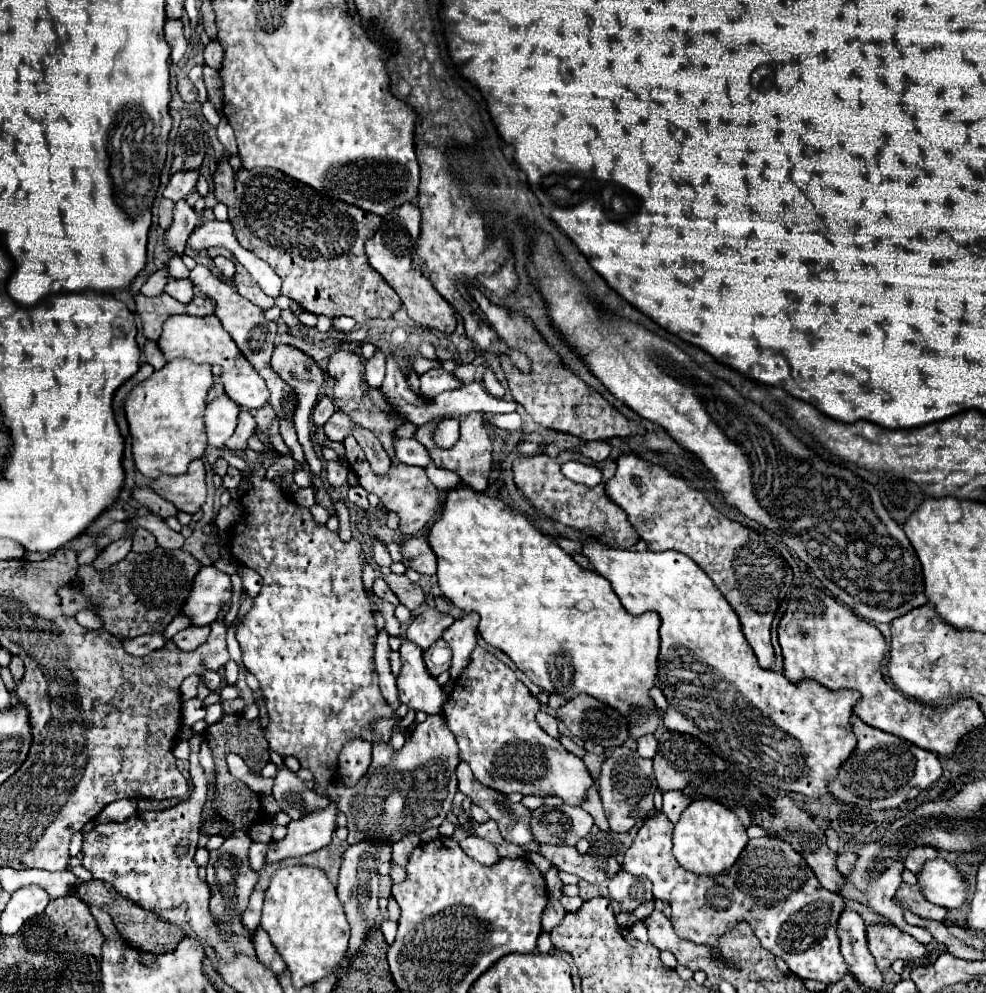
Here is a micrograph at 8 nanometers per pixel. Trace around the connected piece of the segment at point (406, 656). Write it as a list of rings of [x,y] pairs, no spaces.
[[[402,638],[400,646],[402,654],[402,670],[398,676],[398,698],[402,704],[414,710],[424,710],[426,714],[440,714],[442,706],[446,702],[446,694],[442,692],[440,684],[432,674],[428,674],[428,668],[422,660],[422,650]]]

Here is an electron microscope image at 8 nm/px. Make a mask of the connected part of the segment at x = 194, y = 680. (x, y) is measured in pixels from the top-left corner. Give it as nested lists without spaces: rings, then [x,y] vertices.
[[[188,676],[182,686],[180,686],[180,694],[184,700],[190,700],[190,698],[196,698],[198,696],[198,684],[200,684],[200,678],[198,676]]]

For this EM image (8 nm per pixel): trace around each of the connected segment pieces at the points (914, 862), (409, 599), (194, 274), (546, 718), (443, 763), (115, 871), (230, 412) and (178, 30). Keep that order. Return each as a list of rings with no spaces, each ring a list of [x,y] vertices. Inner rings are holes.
[[[918,846],[918,848],[914,848],[914,850],[908,854],[908,858],[906,858],[906,868],[912,870],[914,874],[918,874],[918,872],[920,872],[920,866],[924,866],[924,862],[928,862],[928,860],[932,860],[932,858],[936,858],[936,856],[938,856],[938,852],[936,852],[934,848]]]
[[[388,574],[388,576],[384,576],[384,580],[390,586],[390,590],[398,596],[400,604],[404,604],[406,608],[416,610],[424,602],[422,588],[414,582],[410,582],[406,574]]]
[[[196,266],[192,272],[190,272],[190,280],[198,286],[198,290],[202,294],[206,294],[208,298],[216,300],[216,316],[220,318],[224,330],[232,336],[232,340],[240,346],[240,352],[250,360],[250,364],[260,372],[260,376],[266,380],[268,384],[268,390],[270,390],[270,404],[274,406],[276,414],[282,416],[282,408],[280,408],[280,402],[282,402],[282,396],[284,394],[292,394],[292,388],[272,370],[272,366],[268,366],[268,358],[272,356],[272,350],[274,350],[274,338],[278,334],[278,324],[276,322],[268,322],[264,318],[264,310],[256,304],[252,304],[250,300],[242,298],[232,286],[228,286],[226,282],[222,282],[218,276],[214,276],[206,266]]]
[[[540,710],[538,714],[536,714],[536,722],[542,726],[542,730],[544,732],[548,732],[550,736],[554,736],[554,738],[558,738],[558,722],[556,722],[556,718],[554,716],[550,716],[548,712],[544,712],[544,710]]]
[[[428,716],[426,722],[416,724],[412,730],[410,740],[404,744],[402,750],[394,752],[390,744],[374,744],[372,746],[372,764],[364,778],[354,788],[346,788],[342,784],[332,784],[326,790],[318,790],[326,796],[330,796],[332,802],[336,802],[338,810],[346,814],[348,818],[348,844],[356,842],[398,842],[404,834],[410,832],[424,832],[432,826],[440,826],[446,818],[446,814],[452,810],[452,800],[456,794],[456,764],[458,758],[458,746],[454,740],[454,734],[448,730],[446,720],[442,716]]]
[[[192,734],[190,736],[190,778],[192,778],[192,794],[188,800],[160,812],[136,812],[126,822],[110,822],[110,824],[98,824],[92,828],[90,834],[86,834],[84,846],[82,846],[82,866],[92,874],[96,880],[104,880],[112,884],[124,898],[130,898],[144,910],[164,910],[164,908],[176,908],[182,902],[188,904],[187,918],[192,930],[200,940],[216,952],[216,958],[224,964],[230,964],[236,958],[236,952],[242,956],[256,958],[256,950],[250,940],[232,936],[228,944],[224,944],[218,938],[216,922],[212,920],[208,912],[208,900],[210,890],[204,880],[198,876],[198,866],[194,864],[194,852],[200,838],[200,824],[202,824],[202,808],[207,799],[207,781],[204,780],[204,771],[198,761],[202,736]],[[188,840],[188,850],[184,854],[178,854],[178,842]]]
[[[220,396],[214,402],[210,402],[204,414],[208,444],[222,448],[224,442],[230,438],[230,434],[236,430],[238,416],[240,416],[240,406],[236,406],[232,398]]]
[[[166,20],[164,24],[164,36],[172,48],[172,54],[170,54],[170,60],[174,64],[178,64],[182,60],[182,56],[186,54],[186,48],[188,48],[188,40],[184,36],[184,26],[182,26],[182,20]]]

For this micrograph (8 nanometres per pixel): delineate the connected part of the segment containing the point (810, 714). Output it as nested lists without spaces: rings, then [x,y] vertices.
[[[596,540],[584,542],[582,552],[596,572],[610,580],[622,606],[630,614],[654,610],[662,618],[658,684],[670,704],[670,708],[664,712],[664,726],[668,730],[700,738],[704,744],[716,750],[726,764],[736,766],[744,776],[766,786],[784,792],[798,792],[808,798],[822,798],[830,794],[828,782],[836,778],[840,766],[844,766],[848,760],[848,754],[856,750],[856,736],[852,734],[852,706],[860,702],[860,694],[856,694],[856,690],[830,692],[828,688],[810,680],[792,684],[788,678],[784,678],[784,674],[760,668],[750,644],[742,634],[736,612],[718,592],[708,574],[692,562],[692,558],[676,550],[620,550]]]

